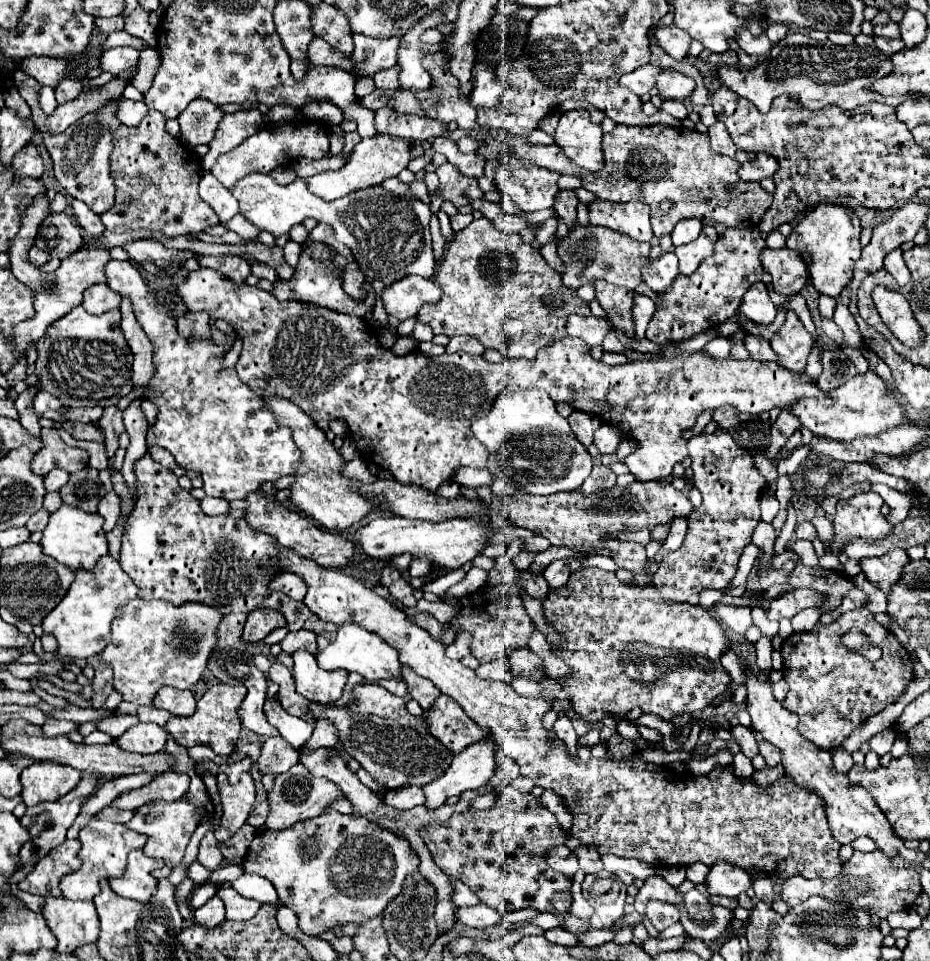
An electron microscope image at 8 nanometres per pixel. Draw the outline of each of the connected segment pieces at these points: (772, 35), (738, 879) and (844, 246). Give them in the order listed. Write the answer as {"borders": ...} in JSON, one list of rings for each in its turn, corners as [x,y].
{"borders":[[[[773,22],[773,24],[769,26],[769,30],[767,30],[767,36],[769,36],[771,42],[777,42],[777,40],[785,38],[787,32],[789,32],[789,28],[787,28],[785,24],[777,24],[777,22]]],[[[717,862],[715,866],[711,866],[705,880],[709,894],[719,894],[727,898],[735,898],[737,894],[751,888],[751,884],[753,882],[743,868],[727,862]]],[[[819,204],[815,210],[805,214],[805,218],[787,237],[786,246],[788,248],[803,252],[807,266],[809,266],[810,280],[813,280],[813,286],[819,294],[837,298],[853,278],[853,266],[861,256],[861,246],[859,246],[861,222],[851,212],[853,210],[845,206]]]]}

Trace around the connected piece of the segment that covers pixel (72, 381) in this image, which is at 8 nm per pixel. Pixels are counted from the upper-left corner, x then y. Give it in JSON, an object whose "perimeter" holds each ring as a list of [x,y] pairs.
{"perimeter":[[[77,306],[67,316],[59,318],[45,336],[41,336],[37,344],[37,362],[35,362],[35,374],[41,378],[37,384],[27,386],[25,392],[19,394],[15,400],[15,408],[19,412],[21,426],[31,432],[33,436],[39,436],[39,416],[33,410],[33,398],[39,392],[37,386],[45,384],[43,370],[53,370],[53,386],[65,386],[65,406],[113,406],[119,402],[119,398],[127,396],[133,390],[131,382],[131,366],[133,366],[133,354],[129,352],[129,346],[121,332],[121,312],[109,310],[101,316],[93,316],[85,312],[85,308]]]}

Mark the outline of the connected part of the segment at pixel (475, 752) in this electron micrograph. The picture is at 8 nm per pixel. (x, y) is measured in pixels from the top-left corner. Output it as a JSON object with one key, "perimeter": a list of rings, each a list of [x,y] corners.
{"perimeter":[[[491,736],[485,742],[465,748],[463,752],[453,756],[451,766],[445,770],[443,776],[423,786],[425,808],[435,810],[443,806],[451,796],[459,796],[465,790],[481,788],[493,776],[495,766],[495,742]]]}

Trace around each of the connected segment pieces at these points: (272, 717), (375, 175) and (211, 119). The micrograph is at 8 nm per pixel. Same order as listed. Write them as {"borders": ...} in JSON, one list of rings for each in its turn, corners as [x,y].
{"borders":[[[[267,700],[265,702],[265,716],[269,720],[269,724],[273,724],[279,734],[293,746],[293,748],[301,748],[305,746],[305,742],[311,738],[313,734],[313,724],[305,724],[305,720],[297,720],[297,716],[287,714],[279,700]]],[[[377,134],[373,138],[363,138],[351,152],[351,158],[347,160],[347,164],[341,170],[335,172],[323,172],[323,174],[315,174],[307,180],[309,190],[317,196],[321,196],[323,200],[337,200],[353,190],[361,190],[361,188],[369,188],[369,186],[377,186],[381,184],[385,178],[393,178],[397,176],[413,158],[423,156],[423,146],[419,140],[409,140],[409,138],[395,138],[395,136],[387,136],[387,134]]],[[[193,100],[179,116],[179,126],[181,126],[181,138],[189,146],[199,146],[199,144],[209,144],[215,136],[215,130],[219,122],[223,120],[223,110],[215,106],[213,102],[207,100]]]]}

